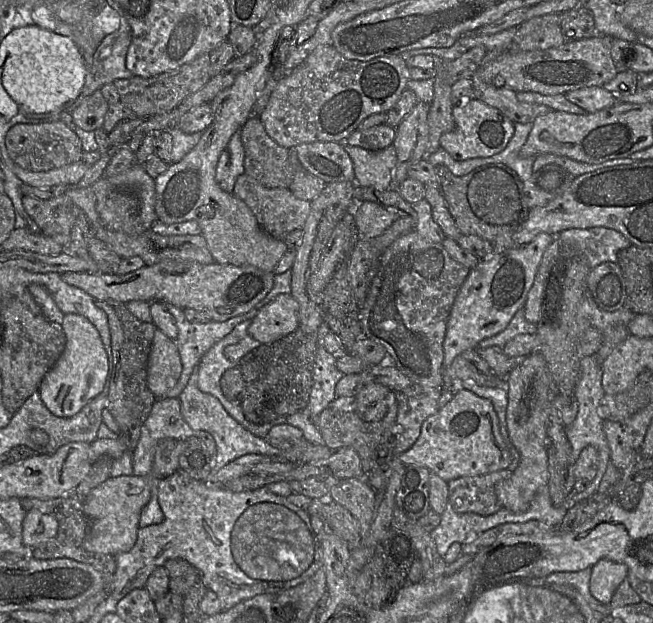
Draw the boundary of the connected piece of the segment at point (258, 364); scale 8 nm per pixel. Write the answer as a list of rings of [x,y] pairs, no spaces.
[[[298,328],[244,355],[238,365],[245,375],[245,393],[242,398],[245,417],[255,424],[265,424],[279,417],[306,411],[317,349],[317,337],[309,336]]]

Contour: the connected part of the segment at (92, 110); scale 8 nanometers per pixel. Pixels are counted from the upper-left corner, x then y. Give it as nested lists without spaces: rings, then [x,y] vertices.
[[[99,89],[82,101],[72,112],[72,117],[79,128],[85,131],[95,131],[103,128],[108,109],[109,103]]]

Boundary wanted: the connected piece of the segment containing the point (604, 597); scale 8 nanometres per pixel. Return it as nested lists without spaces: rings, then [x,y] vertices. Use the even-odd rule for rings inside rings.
[[[601,559],[591,569],[590,593],[597,601],[607,605],[620,584],[627,579],[628,567],[612,560]]]

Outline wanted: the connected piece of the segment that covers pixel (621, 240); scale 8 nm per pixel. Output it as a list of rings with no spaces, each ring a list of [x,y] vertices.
[[[606,227],[567,229],[557,239],[580,252],[591,268],[606,261],[617,262],[618,252],[631,245],[620,232]]]

